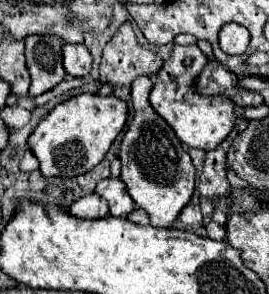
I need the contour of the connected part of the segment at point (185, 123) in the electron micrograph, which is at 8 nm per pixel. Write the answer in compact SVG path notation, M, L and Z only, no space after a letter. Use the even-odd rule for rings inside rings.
M196 43L174 45L170 59L164 61L162 69L154 77L150 105L174 129L176 137L182 143L186 143L188 147L210 151L216 149L234 129L236 105L232 105L232 101L224 101L224 97L200 97L200 93L192 89L192 81L196 81L196 73L200 73L204 65L206 65L206 55L198 49ZM184 59L192 59L192 65L184 67L182 65Z

